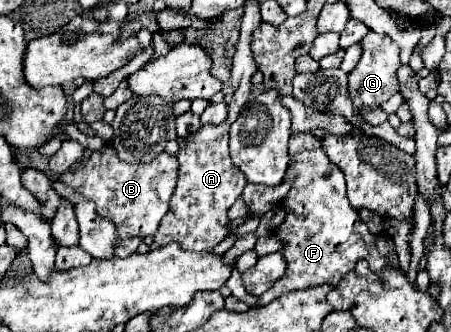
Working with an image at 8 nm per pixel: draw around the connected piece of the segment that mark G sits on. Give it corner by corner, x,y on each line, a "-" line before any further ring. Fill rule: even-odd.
369,31
361,39
361,59
357,67
349,73
349,97
355,107
355,115
361,117
363,107
379,107
383,105
391,95
397,93
397,79
395,71
401,65
399,61
399,47
385,35

